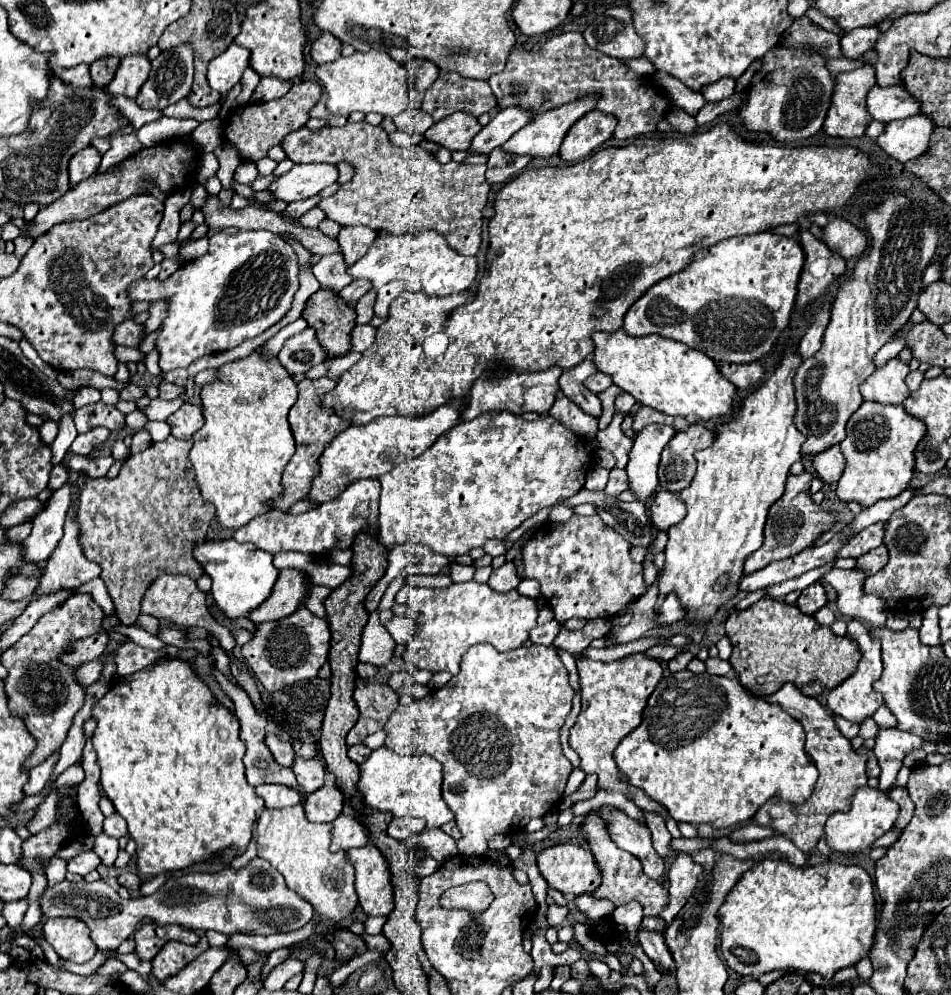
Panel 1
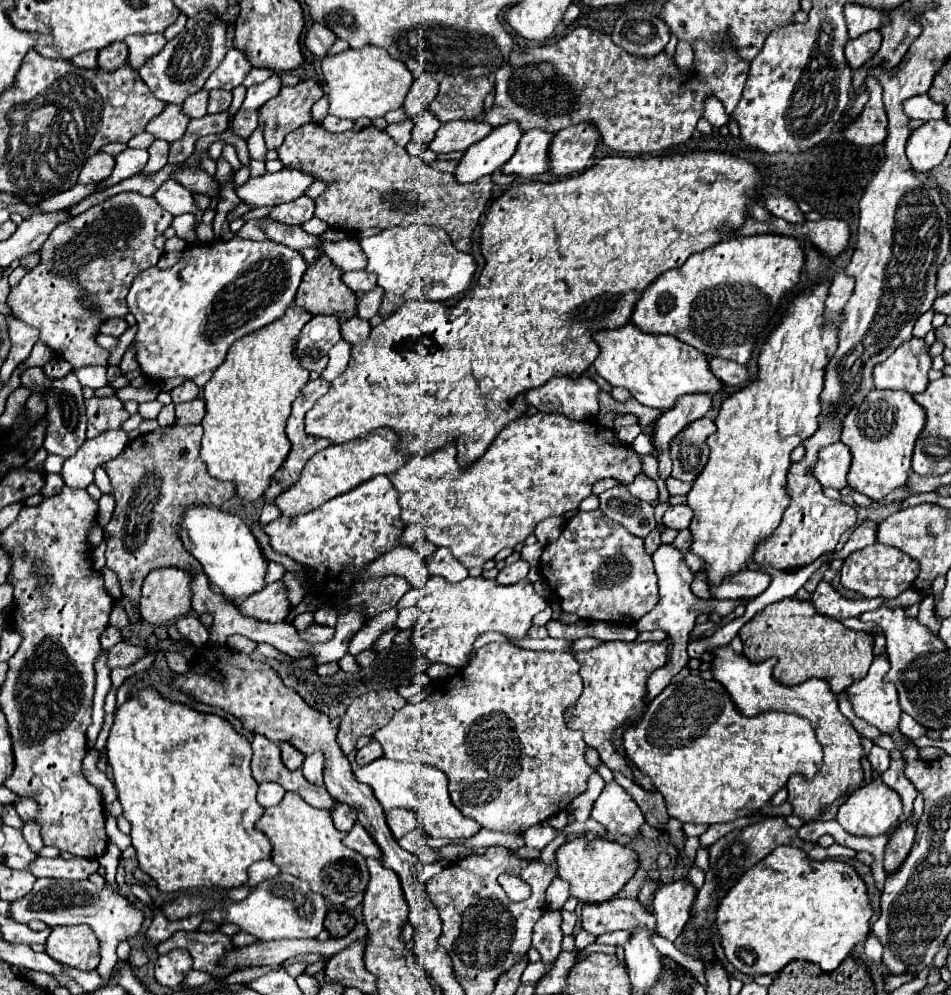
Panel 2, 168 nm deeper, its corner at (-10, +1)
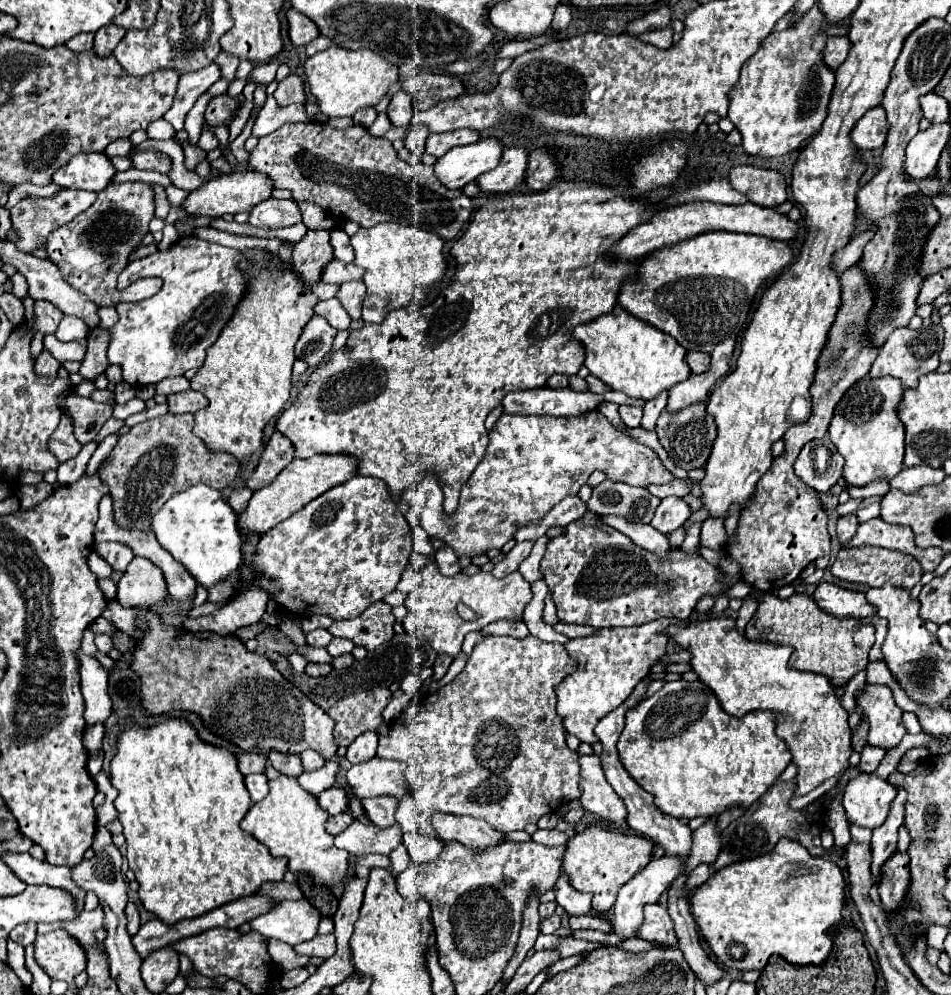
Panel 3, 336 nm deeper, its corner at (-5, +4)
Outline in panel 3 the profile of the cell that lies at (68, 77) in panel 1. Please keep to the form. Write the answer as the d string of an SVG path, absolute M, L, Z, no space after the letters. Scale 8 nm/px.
M79 33L77 37L71 37L65 45L71 49L71 51L75 51L75 53L81 53L81 51L87 51L87 49L93 49L93 37L95 37L95 33Z

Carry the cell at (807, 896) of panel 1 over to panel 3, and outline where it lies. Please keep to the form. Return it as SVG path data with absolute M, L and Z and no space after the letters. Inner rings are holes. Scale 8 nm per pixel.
M781 839L771 853L713 871L711 877L689 897L689 903L701 935L725 967L739 971L761 971L771 955L781 955L793 965L821 965L821 961L825 961L831 953L829 931L843 921L841 911L845 905L845 881L833 861L811 857L801 843ZM797 869L803 869L803 875L791 875Z

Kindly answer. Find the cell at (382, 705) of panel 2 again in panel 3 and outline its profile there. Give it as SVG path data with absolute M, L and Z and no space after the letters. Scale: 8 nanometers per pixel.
M375 687L371 691L353 693L337 701L327 715L335 721L333 739L337 747L347 747L353 739L365 731L377 731L383 723L383 709L391 701L391 691Z

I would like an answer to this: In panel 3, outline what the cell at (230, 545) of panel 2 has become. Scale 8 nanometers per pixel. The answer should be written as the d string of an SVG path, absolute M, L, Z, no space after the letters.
M195 485L169 497L161 511L151 517L151 531L159 545L169 551L173 559L181 563L203 587L223 581L241 565L243 537L237 527L237 515L213 487Z

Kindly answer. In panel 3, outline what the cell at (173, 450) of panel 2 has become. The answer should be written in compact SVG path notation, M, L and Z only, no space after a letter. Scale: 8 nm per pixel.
M167 413L157 419L149 419L131 427L119 437L119 443L111 451L111 463L101 467L101 479L111 489L115 521L121 527L149 531L153 513L175 493L189 489L197 483L225 489L237 475L237 459L229 453L209 453L205 443L193 435L195 417Z

